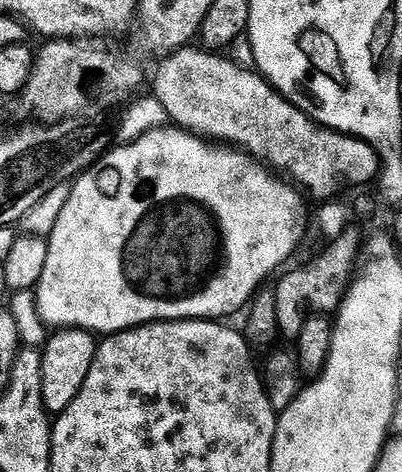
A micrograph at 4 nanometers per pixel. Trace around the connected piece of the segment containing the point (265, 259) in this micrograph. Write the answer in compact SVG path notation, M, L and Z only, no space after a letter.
M180 128L155 130L116 149L103 154L72 183L67 204L63 204L63 212L59 212L59 220L47 236L47 264L35 291L39 316L46 327L88 330L97 336L108 336L120 330L132 330L134 326L143 326L147 322L228 319L225 318L228 314L241 309L244 311L250 305L257 291L282 269L280 266L296 252L297 245L305 236L306 199L288 181L280 182L281 178L276 173L270 172L246 153L235 154L229 148L216 148L196 134Z

